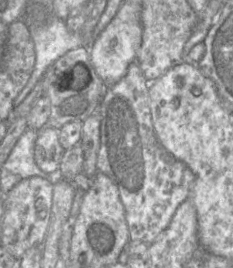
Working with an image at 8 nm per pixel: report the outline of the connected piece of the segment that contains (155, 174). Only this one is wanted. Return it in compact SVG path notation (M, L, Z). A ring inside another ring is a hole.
M136 61L130 63L123 78L106 87L99 104L101 124L97 170L110 177L119 190L130 240L149 245L167 228L178 206L190 197L194 174L159 143L152 124L148 88L149 83Z

